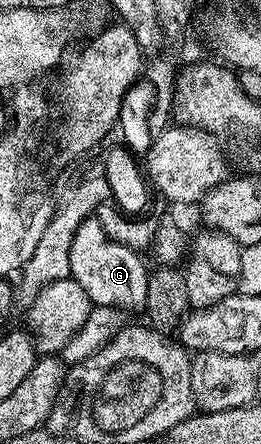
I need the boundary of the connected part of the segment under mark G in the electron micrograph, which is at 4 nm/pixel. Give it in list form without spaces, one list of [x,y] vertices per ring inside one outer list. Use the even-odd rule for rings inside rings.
[[[89,218],[78,226],[74,240],[70,245],[71,279],[76,280],[78,286],[82,286],[82,290],[86,290],[86,294],[92,299],[93,305],[101,304],[121,310],[129,310],[128,308],[140,310],[144,308],[146,302],[146,286],[148,285],[150,271],[149,265],[144,265],[144,260],[140,256],[143,255],[137,249],[129,248],[128,245],[110,238],[110,234],[106,234],[106,230],[102,230],[100,220]]]

